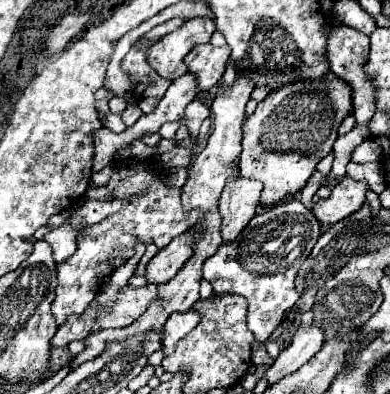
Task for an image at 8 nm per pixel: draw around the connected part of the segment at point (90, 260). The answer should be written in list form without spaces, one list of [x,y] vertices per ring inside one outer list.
[[[154,158],[116,160],[114,174],[110,176],[104,188],[108,188],[110,192],[108,200],[126,200],[126,204],[118,212],[106,216],[102,222],[82,230],[78,234],[76,252],[58,264],[58,288],[56,300],[52,302],[52,314],[58,324],[62,324],[66,316],[82,314],[88,308],[102,280],[110,276],[118,266],[122,266],[122,262],[130,260],[136,254],[136,240],[146,246],[156,244],[156,248],[162,250],[176,236],[184,234],[190,226],[194,226],[194,222],[198,222],[204,216],[202,210],[184,212],[180,200],[182,188],[166,186],[166,172],[152,168],[156,168]]]

